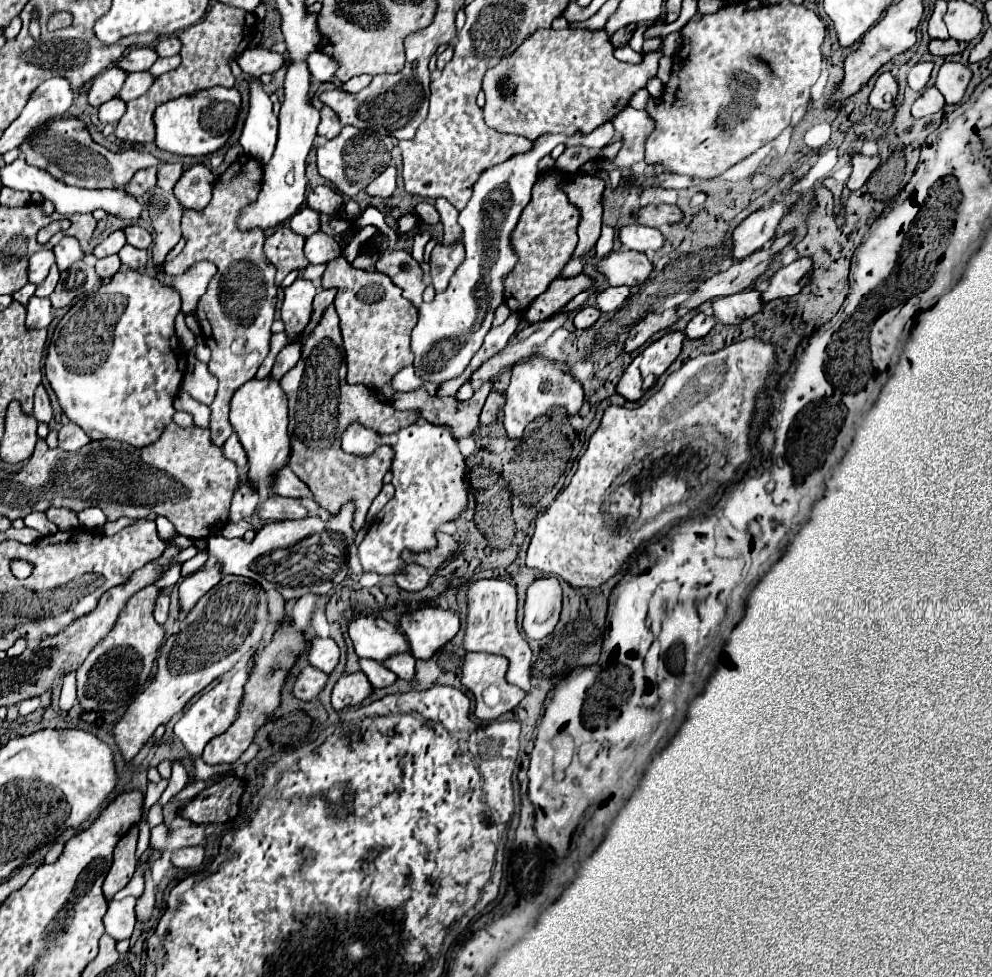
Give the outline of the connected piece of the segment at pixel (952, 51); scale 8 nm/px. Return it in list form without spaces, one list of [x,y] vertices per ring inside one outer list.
[[[935,39],[935,41],[929,43],[929,51],[931,51],[933,55],[939,55],[939,57],[959,55],[959,53],[963,53],[965,47],[967,47],[967,43],[959,43],[959,41],[955,41],[955,39],[947,39],[947,41]]]

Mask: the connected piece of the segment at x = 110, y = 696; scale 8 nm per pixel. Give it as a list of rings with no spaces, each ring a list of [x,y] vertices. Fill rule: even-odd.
[[[149,585],[131,595],[111,635],[107,635],[107,639],[101,639],[95,645],[95,651],[91,651],[91,655],[77,669],[77,701],[85,711],[123,709],[147,683],[159,647],[163,643],[163,627],[153,619],[155,599],[159,597],[159,591],[159,587]]]

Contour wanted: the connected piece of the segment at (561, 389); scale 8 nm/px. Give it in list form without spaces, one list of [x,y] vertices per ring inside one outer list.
[[[533,355],[511,367],[511,383],[507,387],[507,403],[503,409],[503,427],[509,439],[521,439],[525,429],[539,417],[551,415],[555,409],[565,409],[569,417],[577,415],[585,403],[585,393],[579,381],[549,357]]]

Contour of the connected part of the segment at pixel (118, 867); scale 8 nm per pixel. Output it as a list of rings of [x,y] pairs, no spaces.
[[[133,825],[115,847],[113,867],[107,873],[105,883],[103,883],[103,893],[105,893],[107,901],[113,901],[115,893],[121,891],[131,881],[131,877],[135,873],[135,867],[137,867],[137,859],[135,859],[137,837],[139,837],[139,827]]]

